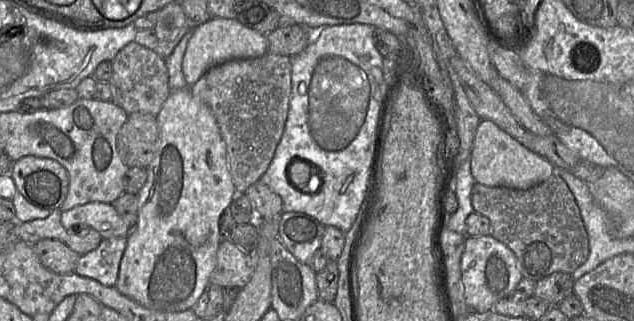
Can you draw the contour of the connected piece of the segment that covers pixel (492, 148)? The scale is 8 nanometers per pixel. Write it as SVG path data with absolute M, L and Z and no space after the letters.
M489 119L480 120L470 158L475 182L489 187L527 190L555 173L555 167L549 160L525 147Z

